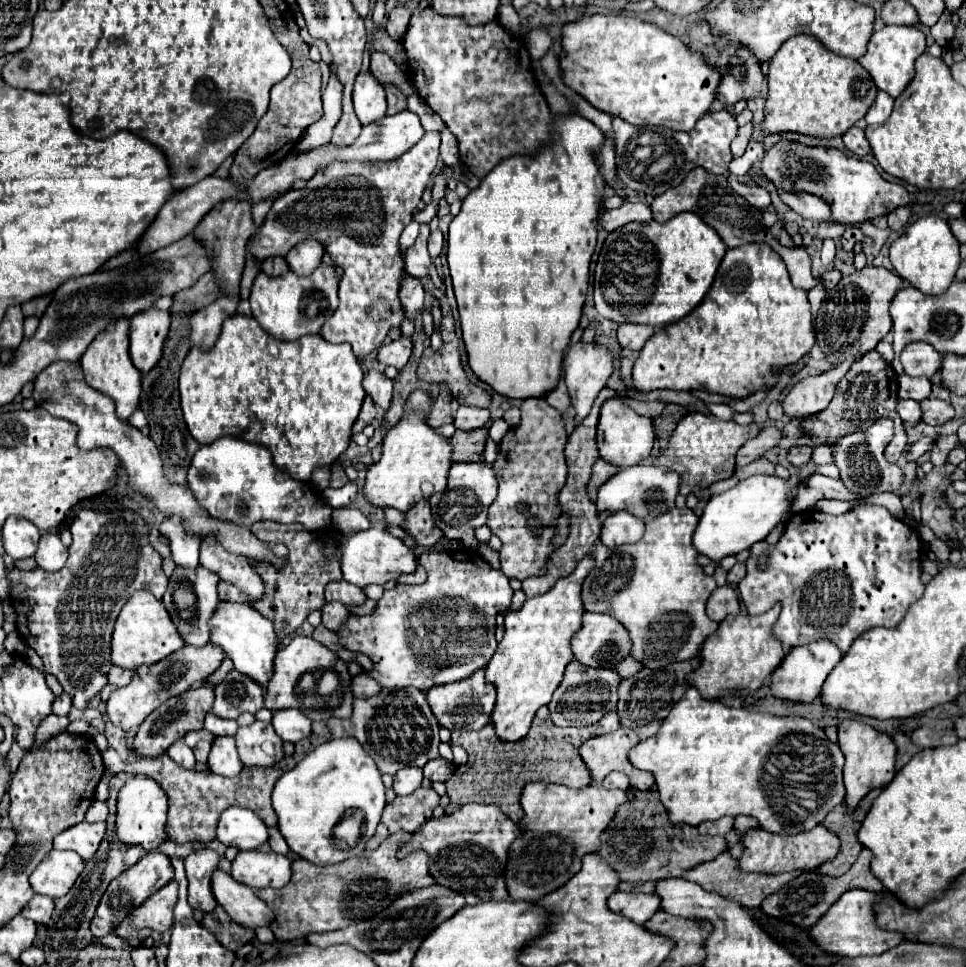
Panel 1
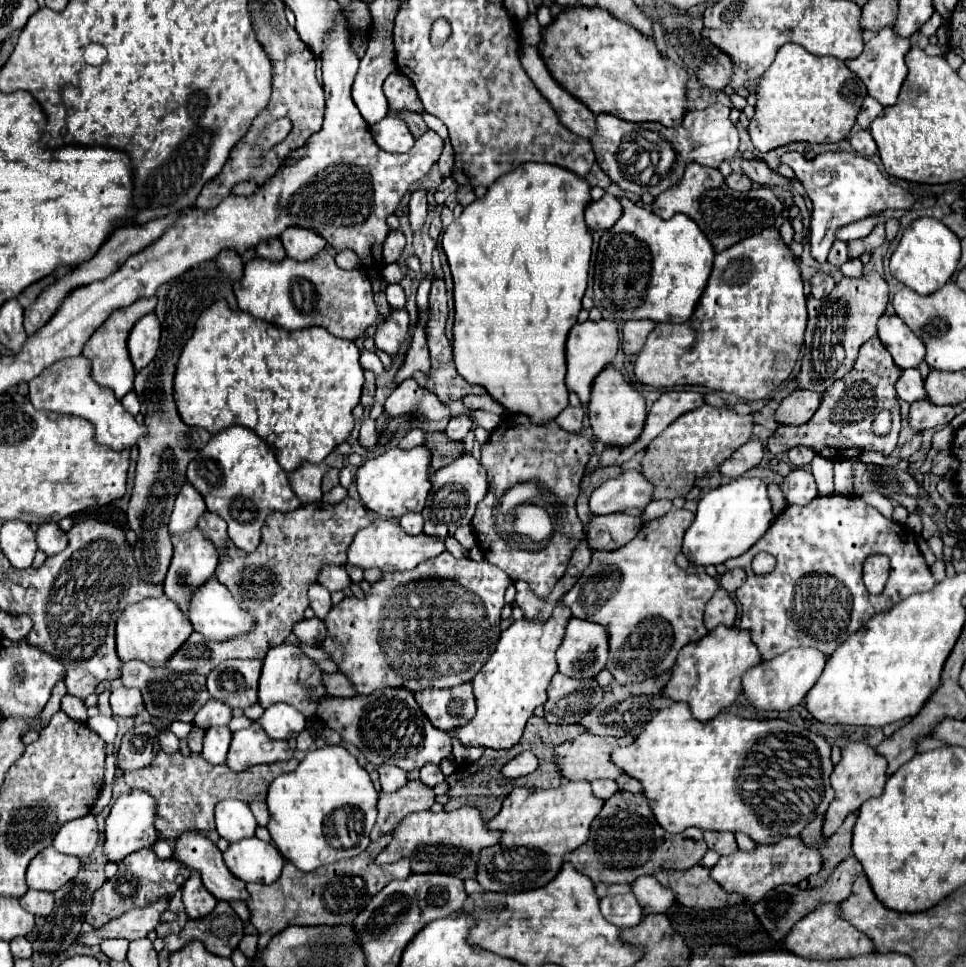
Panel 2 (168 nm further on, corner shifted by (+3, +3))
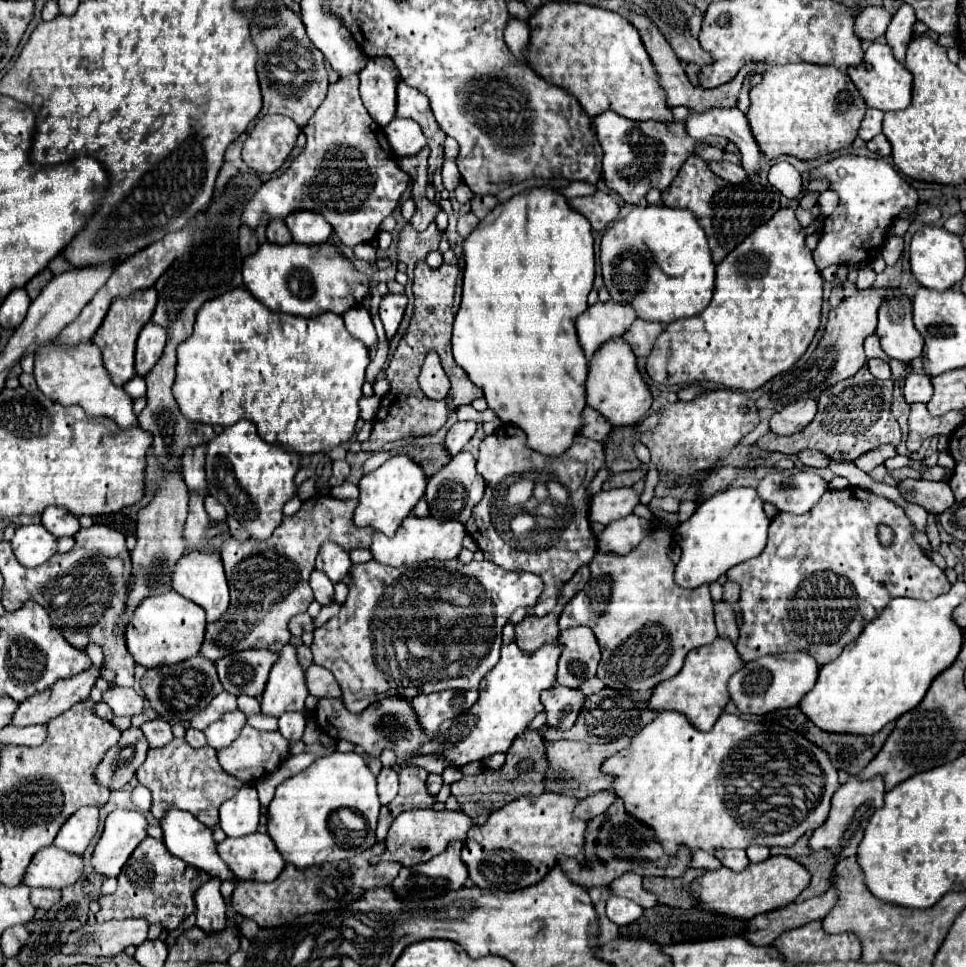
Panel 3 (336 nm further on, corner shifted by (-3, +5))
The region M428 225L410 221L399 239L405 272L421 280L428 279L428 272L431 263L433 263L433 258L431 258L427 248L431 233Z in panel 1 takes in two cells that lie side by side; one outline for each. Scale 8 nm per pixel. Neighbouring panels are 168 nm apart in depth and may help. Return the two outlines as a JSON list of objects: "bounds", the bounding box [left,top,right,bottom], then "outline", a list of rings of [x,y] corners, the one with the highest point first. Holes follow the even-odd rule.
[{"bounds":[400,221,419,252],"outline":[[[410,221],[410,224],[404,228],[404,231],[400,236],[400,251],[406,252],[406,250],[408,250],[408,248],[414,244],[414,241],[416,240],[418,234],[419,222]]]},{"bounds":[403,224,433,280],"outline":[[[419,224],[419,234],[414,244],[406,252],[403,252],[405,272],[421,280],[428,279],[428,272],[433,263],[433,258],[427,248],[431,233],[428,225]]]}]

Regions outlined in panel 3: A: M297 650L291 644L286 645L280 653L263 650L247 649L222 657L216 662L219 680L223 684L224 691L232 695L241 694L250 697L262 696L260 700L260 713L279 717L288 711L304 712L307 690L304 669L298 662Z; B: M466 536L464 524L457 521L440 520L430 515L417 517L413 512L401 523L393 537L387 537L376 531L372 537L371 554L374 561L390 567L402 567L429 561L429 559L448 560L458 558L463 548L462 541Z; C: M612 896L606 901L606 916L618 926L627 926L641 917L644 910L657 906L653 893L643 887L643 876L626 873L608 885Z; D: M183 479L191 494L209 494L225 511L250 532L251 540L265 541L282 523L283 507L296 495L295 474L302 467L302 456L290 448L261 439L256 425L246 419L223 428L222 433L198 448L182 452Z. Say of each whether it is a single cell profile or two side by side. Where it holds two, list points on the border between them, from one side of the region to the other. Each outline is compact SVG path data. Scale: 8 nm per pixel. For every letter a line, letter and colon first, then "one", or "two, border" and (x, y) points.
A: two, border (278, 654), (278, 658), (270, 668), (266, 684), (261, 693), (262, 695)
B: one
C: two, border (612, 895), (616, 894), (634, 900), (644, 909)
D: two, border (206, 444), (204, 471), (207, 492)

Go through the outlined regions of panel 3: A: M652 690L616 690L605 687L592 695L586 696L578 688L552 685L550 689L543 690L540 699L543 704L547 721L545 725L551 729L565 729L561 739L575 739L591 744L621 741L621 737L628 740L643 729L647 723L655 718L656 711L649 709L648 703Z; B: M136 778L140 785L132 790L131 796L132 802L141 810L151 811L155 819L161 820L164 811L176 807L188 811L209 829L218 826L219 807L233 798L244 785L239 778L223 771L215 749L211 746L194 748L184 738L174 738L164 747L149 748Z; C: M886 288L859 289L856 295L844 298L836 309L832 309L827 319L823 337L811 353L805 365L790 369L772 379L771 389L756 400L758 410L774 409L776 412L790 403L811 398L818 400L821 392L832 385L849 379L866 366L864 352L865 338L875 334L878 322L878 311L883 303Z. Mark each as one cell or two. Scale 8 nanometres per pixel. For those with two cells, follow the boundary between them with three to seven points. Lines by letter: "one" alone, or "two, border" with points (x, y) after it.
A: two, border (585, 695), (584, 703), (571, 729)
B: two, border (140, 785), (144, 786), (151, 793), (150, 810)
C: one

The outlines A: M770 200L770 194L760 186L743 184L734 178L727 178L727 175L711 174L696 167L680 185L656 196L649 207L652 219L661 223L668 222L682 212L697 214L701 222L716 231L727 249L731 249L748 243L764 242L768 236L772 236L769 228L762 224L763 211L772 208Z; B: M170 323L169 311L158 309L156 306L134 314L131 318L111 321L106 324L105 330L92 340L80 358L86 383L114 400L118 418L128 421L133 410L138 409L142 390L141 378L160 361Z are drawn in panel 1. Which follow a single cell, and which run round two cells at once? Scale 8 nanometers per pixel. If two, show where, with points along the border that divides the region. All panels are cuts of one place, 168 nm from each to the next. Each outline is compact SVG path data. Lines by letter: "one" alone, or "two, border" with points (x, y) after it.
A: two, border (727, 178), (728, 184), (735, 191), (750, 203), (763, 210)
B: two, border (131, 318), (128, 331), (129, 358), (142, 374)

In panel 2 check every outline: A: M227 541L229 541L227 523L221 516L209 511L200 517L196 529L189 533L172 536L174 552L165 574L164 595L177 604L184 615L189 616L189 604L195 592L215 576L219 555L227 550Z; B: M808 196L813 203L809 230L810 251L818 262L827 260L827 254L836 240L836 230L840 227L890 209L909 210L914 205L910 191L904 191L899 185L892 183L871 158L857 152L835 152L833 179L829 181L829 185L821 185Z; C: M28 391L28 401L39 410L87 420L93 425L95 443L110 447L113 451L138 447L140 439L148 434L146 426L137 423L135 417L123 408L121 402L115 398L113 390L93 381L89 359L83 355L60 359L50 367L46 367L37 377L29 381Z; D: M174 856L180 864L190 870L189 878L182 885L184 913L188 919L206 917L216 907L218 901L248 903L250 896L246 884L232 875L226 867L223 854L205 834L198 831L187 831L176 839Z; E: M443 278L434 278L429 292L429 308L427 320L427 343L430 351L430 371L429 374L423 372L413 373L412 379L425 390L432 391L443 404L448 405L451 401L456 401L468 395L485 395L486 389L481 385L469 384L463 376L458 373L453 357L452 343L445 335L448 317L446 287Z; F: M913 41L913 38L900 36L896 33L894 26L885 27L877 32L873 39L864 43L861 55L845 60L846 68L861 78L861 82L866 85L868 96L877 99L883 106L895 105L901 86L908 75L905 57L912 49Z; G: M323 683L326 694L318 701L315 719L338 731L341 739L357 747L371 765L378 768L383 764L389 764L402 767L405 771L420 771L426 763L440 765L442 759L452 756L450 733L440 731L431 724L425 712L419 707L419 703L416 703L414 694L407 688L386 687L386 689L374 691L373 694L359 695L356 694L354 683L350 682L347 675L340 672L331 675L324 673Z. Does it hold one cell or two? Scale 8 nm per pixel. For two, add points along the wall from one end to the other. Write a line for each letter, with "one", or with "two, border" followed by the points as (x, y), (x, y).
A: two, border (197, 528), (209, 541), (219, 554)
B: one
C: one
D: two, border (190, 870), (194, 869), (199, 873), (202, 884), (218, 900)
E: one
F: one
G: two, border (326, 694), (338, 697), (349, 697), (356, 694)

